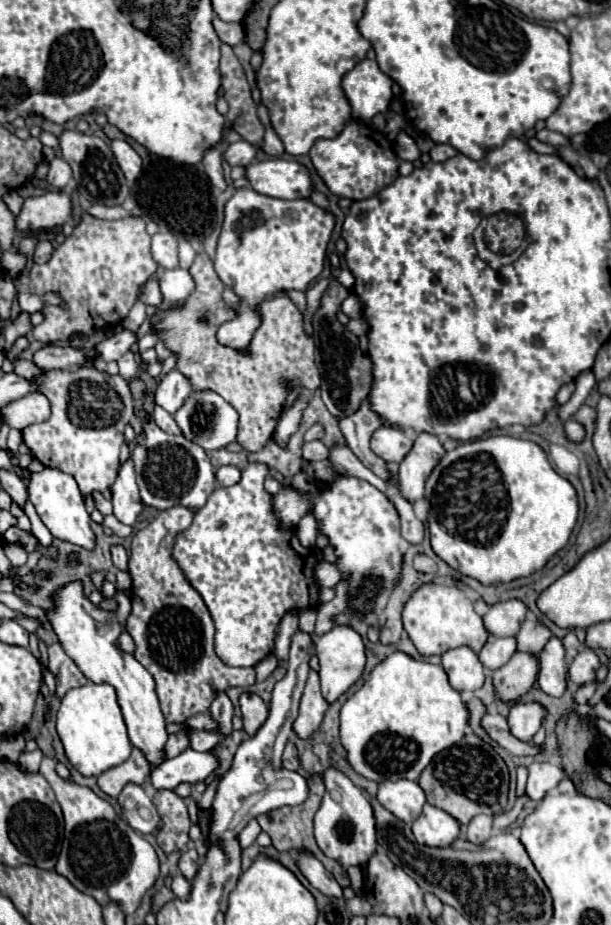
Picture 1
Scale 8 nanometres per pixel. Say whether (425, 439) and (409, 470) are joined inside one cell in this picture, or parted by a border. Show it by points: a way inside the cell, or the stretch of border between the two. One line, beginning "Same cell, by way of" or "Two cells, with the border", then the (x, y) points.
Same cell, by way of (422, 456)

